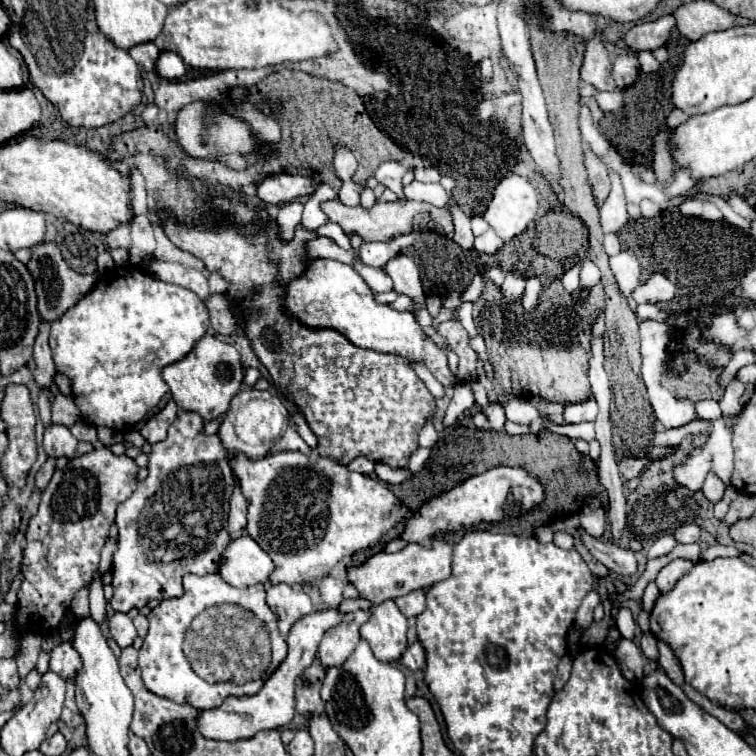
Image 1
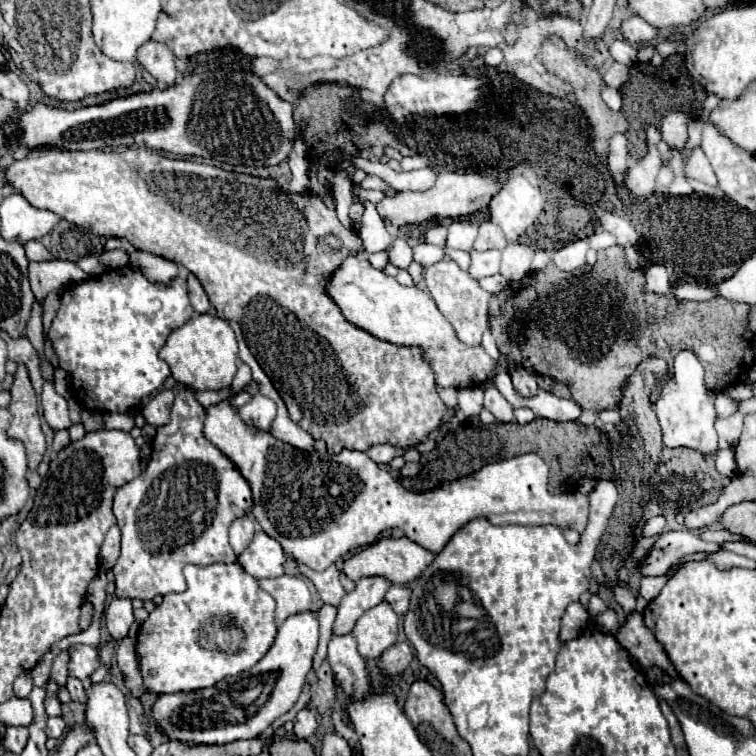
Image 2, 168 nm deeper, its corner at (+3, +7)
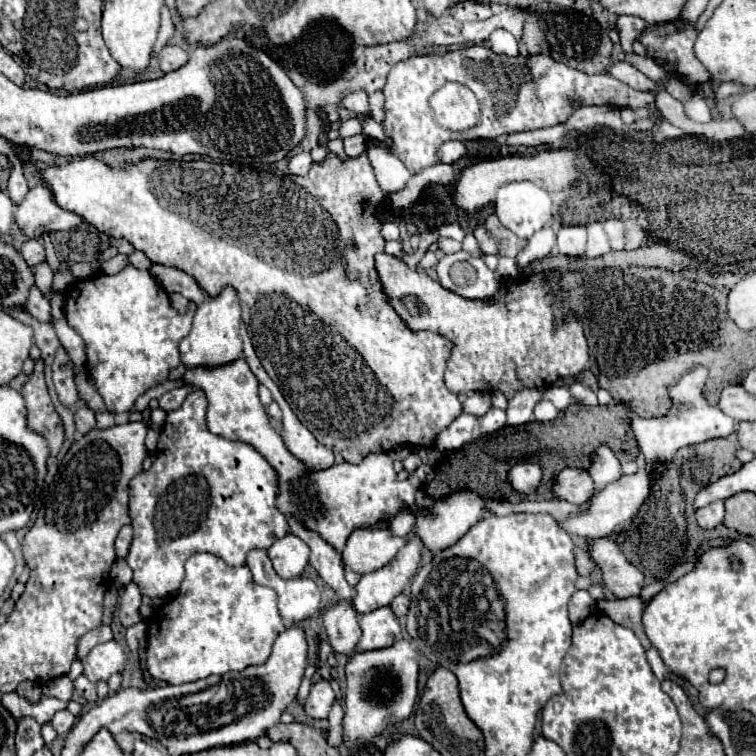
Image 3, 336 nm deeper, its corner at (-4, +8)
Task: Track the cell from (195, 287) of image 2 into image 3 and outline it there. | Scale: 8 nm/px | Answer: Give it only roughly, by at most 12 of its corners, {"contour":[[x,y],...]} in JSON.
{"contour":[[153,263],[151,271],[167,293],[205,301],[195,279],[177,267]]}

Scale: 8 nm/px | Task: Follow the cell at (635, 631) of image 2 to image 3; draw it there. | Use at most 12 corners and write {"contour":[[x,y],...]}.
{"contour":[[637,597],[599,599],[597,607],[619,625],[635,631],[651,647],[641,625],[645,605]]}

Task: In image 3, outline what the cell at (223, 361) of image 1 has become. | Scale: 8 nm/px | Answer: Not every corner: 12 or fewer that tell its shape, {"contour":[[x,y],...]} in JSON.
{"contour":[[235,289],[197,305],[181,339],[185,367],[217,367],[243,351]]}

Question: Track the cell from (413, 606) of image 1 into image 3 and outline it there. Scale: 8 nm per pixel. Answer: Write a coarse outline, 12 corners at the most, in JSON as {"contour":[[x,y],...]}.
{"contour":[[397,595],[389,607],[395,617],[405,617],[409,599]]}

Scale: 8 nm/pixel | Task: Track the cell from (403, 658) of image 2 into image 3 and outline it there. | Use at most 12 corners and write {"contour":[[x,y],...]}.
{"contour":[[405,639],[347,661],[343,743],[361,751],[417,699]]}

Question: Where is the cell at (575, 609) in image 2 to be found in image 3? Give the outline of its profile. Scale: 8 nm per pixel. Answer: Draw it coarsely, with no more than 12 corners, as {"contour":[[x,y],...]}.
{"contour":[[577,589],[569,599],[571,623],[581,623],[595,609],[587,591]]}

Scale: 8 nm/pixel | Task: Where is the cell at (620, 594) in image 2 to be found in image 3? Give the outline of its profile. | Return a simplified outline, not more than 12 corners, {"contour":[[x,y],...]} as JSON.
{"contour":[[575,549],[579,575],[589,575],[595,563],[581,549]]}

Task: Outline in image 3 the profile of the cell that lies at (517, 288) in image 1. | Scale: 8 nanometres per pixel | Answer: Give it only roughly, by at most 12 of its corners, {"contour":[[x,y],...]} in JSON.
{"contour":[[547,225],[519,251],[521,267],[547,257],[555,247],[555,231]]}

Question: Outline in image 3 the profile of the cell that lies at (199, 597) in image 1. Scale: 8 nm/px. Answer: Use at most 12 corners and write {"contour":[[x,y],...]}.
{"contour":[[211,553],[147,619],[147,671],[179,685],[263,663],[275,591]]}

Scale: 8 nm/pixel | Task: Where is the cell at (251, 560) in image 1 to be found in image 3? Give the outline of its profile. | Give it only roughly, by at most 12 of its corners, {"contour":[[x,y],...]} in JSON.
{"contour":[[297,535],[269,547],[279,577],[299,577],[309,565],[309,547]]}

